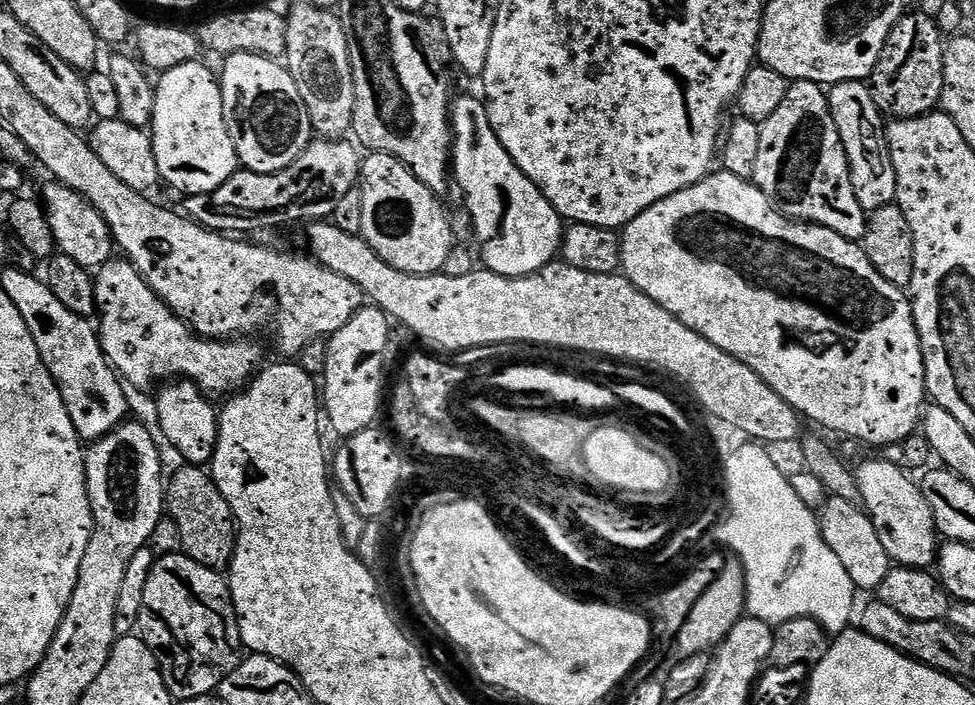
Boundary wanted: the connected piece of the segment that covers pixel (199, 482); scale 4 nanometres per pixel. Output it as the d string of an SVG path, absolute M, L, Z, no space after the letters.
M188 462L172 476L168 484L168 512L176 523L176 532L180 535L179 547L185 556L194 558L207 568L224 570L232 563L236 549L236 518L233 516L226 498L212 480L212 473L207 467Z

